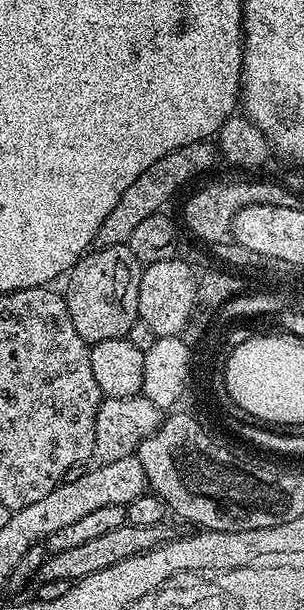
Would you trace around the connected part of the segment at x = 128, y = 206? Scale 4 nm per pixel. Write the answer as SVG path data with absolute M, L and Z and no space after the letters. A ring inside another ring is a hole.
M207 140L196 141L187 147L179 147L167 155L163 155L163 159L159 159L159 163L151 163L151 167L147 167L147 171L143 171L143 175L139 175L139 179L135 179L135 183L131 183L131 187L127 187L127 191L123 191L123 195L119 195L119 203L115 203L111 215L107 215L107 219L103 219L103 227L99 227L93 245L98 249L128 245L131 231L135 231L135 227L139 227L139 223L143 223L143 219L151 219L151 215L162 212L166 208L165 204L192 177L207 172L216 161L219 161L219 150L212 140Z

